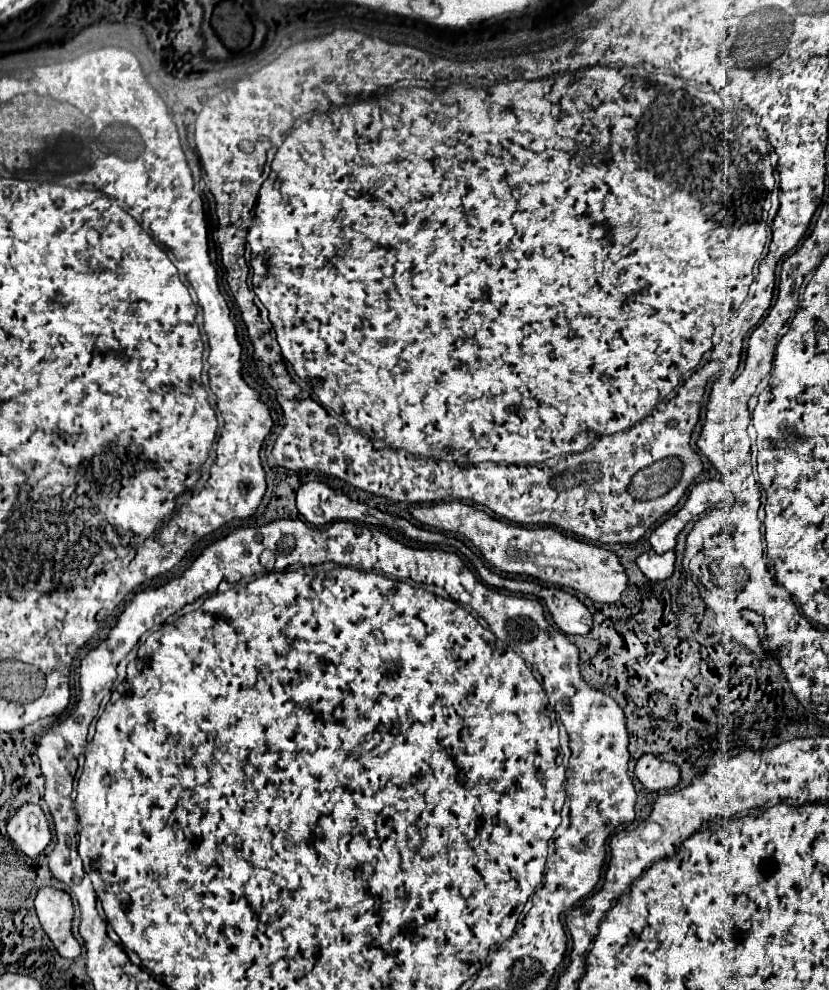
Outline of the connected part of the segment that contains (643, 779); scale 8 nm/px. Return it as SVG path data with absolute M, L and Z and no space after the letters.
M645 754L635 764L637 780L651 792L669 790L679 784L679 768L671 762L663 762L651 754Z

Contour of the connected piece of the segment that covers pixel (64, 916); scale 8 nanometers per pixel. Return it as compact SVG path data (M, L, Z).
M43 888L35 898L37 918L41 928L51 938L55 950L63 958L77 958L81 954L81 944L75 940L71 926L73 926L73 902L71 896L63 890Z

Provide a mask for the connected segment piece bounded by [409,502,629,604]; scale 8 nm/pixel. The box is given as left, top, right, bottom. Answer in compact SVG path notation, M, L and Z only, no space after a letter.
M441 502L435 506L411 506L411 516L435 530L459 532L465 536L483 558L497 570L511 576L529 576L547 586L569 588L585 598L601 604L615 604L629 580L619 558L591 542L581 542L571 536L563 536L555 528L527 528L495 520L483 510L477 510L463 502Z

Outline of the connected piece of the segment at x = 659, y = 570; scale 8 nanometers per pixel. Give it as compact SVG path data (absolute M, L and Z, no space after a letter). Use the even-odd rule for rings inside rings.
M649 550L637 558L637 566L643 570L643 574L649 580L665 580L673 574L673 564L675 564L675 552L665 552L657 554L655 550Z

